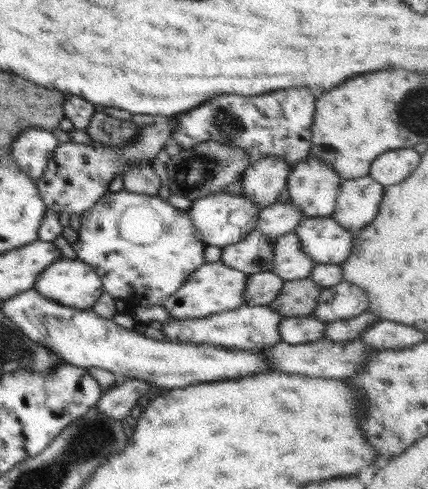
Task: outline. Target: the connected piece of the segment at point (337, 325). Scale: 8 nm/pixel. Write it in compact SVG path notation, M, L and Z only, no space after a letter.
M365 311L354 318L335 320L325 326L322 339L334 341L335 343L345 343L356 339L369 324L379 320L383 319L380 319L373 311Z

